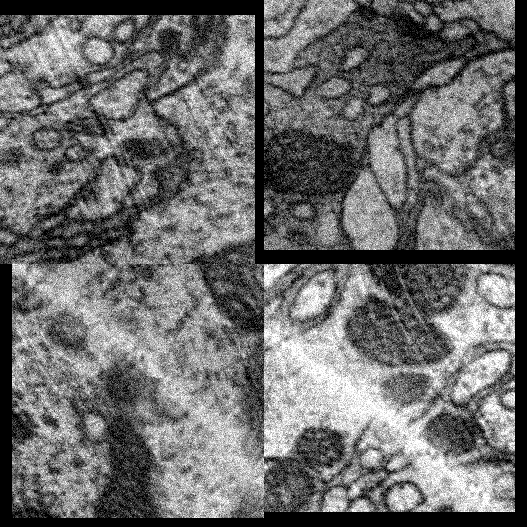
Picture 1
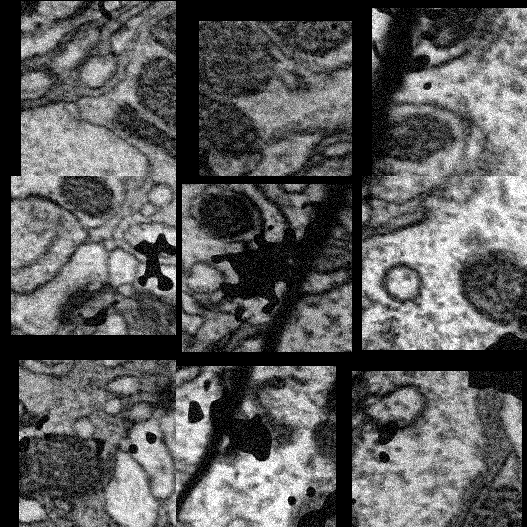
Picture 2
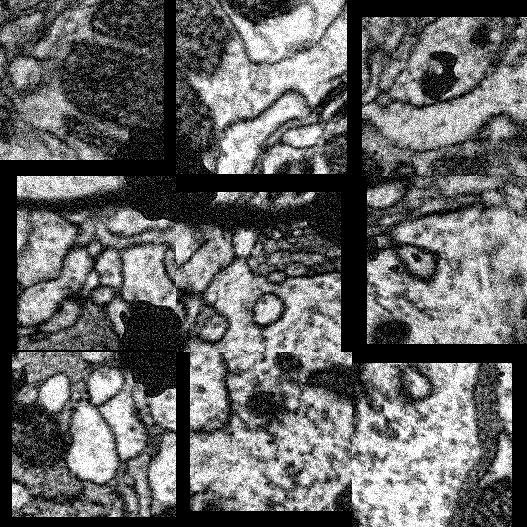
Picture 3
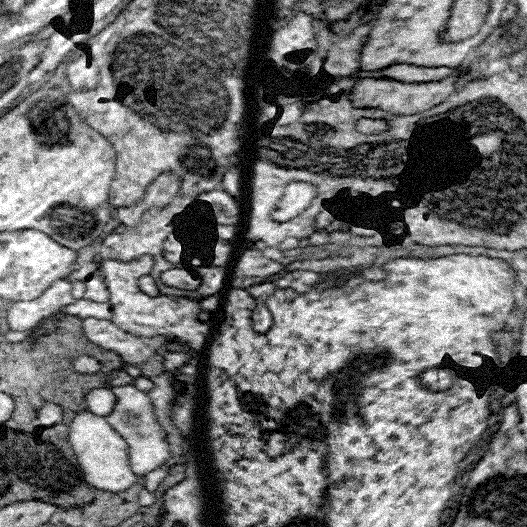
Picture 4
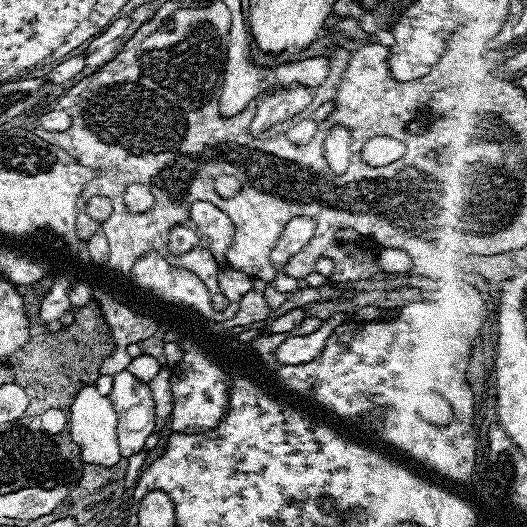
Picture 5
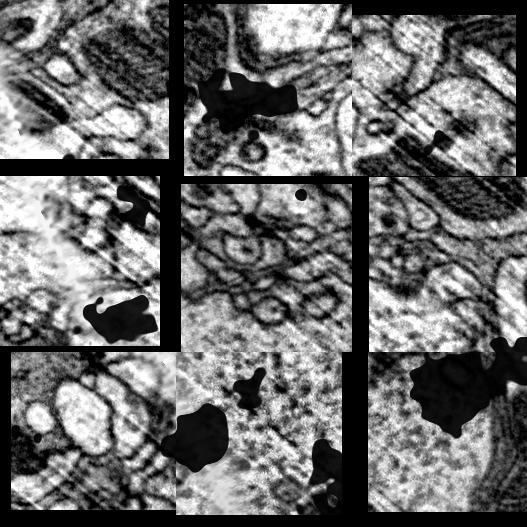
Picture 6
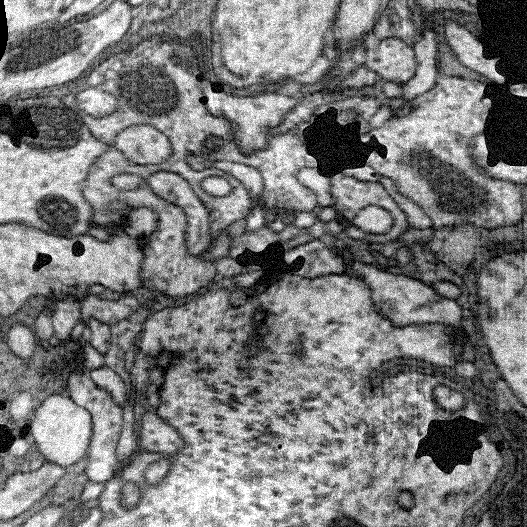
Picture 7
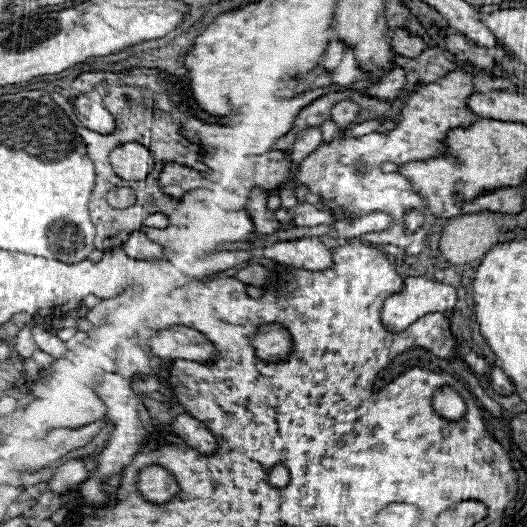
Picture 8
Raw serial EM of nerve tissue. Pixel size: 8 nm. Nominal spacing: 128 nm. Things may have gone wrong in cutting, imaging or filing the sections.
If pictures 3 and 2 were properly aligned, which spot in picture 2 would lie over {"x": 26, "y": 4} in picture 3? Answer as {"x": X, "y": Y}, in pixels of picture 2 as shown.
{"x": 94, "y": 13}

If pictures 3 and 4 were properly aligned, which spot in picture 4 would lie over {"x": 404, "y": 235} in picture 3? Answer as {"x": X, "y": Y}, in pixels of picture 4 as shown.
{"x": 385, "y": 266}

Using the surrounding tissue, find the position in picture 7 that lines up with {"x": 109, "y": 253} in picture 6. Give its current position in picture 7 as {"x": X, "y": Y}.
{"x": 132, "y": 262}

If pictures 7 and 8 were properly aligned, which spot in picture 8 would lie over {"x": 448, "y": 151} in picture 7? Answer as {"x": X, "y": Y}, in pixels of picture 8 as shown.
{"x": 465, "y": 145}

